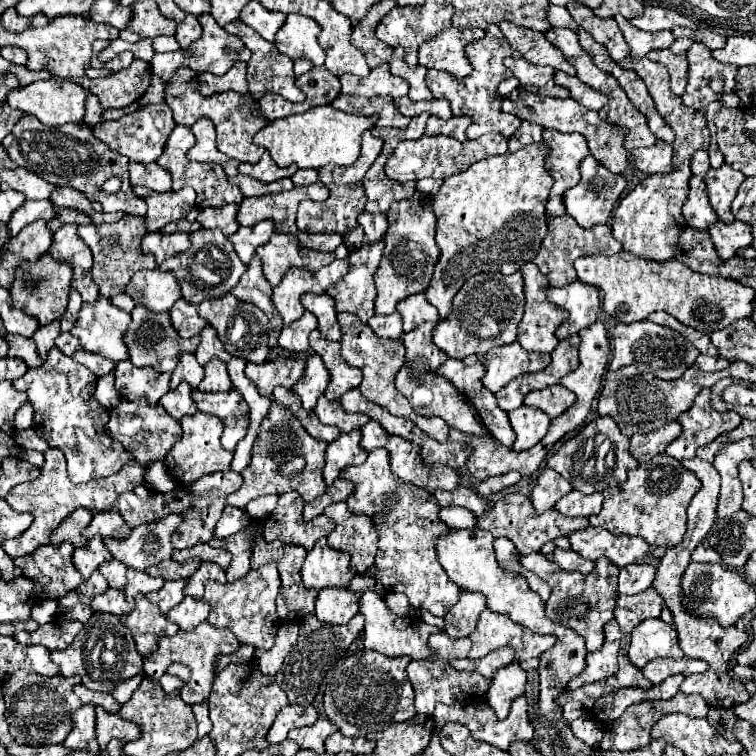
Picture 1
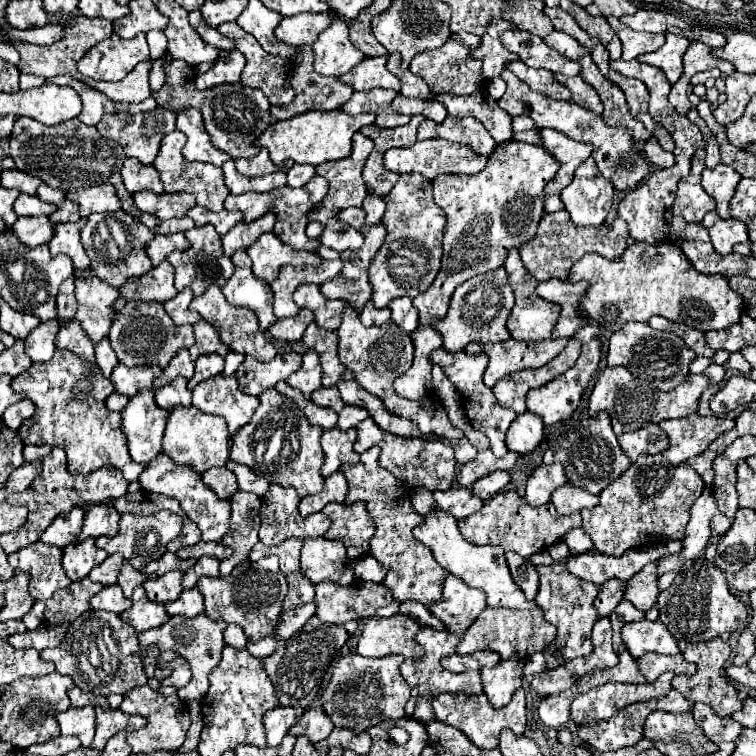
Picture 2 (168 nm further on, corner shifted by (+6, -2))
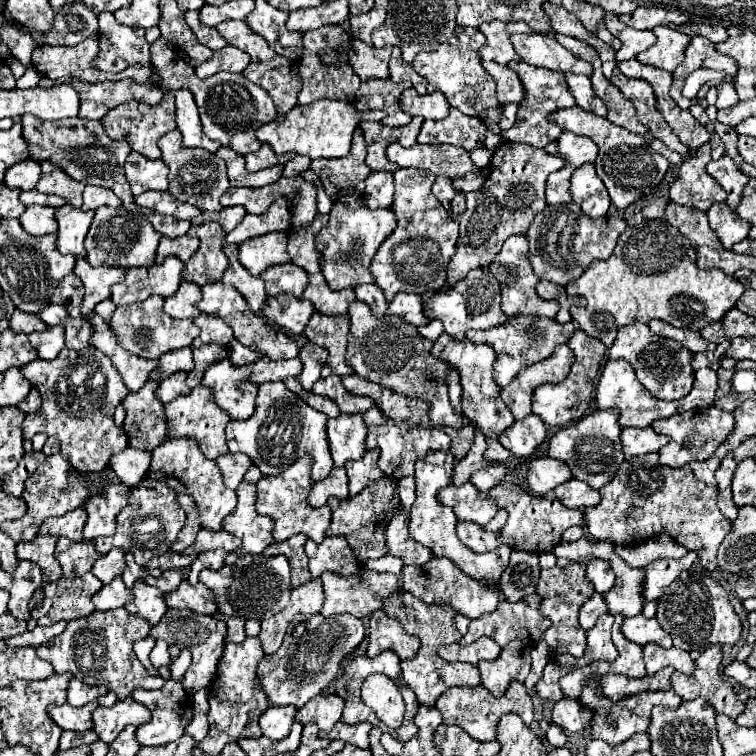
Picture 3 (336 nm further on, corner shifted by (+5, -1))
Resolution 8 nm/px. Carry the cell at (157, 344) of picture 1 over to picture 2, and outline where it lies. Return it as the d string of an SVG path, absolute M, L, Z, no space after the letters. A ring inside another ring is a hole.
M128 302L124 310L120 310L114 316L114 324L110 330L110 344L118 356L118 360L126 366L160 366L166 368L166 364L176 356L178 350L190 348L194 344L194 332L192 326L176 326L172 318L166 314L162 304L132 304Z

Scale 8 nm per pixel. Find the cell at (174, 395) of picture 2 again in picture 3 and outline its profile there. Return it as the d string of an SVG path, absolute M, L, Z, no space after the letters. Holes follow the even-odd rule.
M185 371L173 373L171 377L163 379L163 381L159 383L157 391L155 391L157 399L159 399L161 403L169 403L169 401L171 401L171 399L175 399L177 395L181 395L181 393L189 393L191 389L187 387L185 379L187 379L187 373L185 373Z

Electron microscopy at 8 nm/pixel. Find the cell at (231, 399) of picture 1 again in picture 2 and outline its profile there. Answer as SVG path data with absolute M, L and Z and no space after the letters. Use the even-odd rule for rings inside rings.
M214 376L192 392L192 406L206 414L218 414L228 422L228 432L234 436L258 408L258 398L244 394L234 376Z

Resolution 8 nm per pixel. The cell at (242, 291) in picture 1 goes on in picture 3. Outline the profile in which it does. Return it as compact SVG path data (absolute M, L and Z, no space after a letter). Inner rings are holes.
M225 245L225 251L223 251L229 259L229 267L223 275L223 283L227 285L233 285L243 297L245 301L249 303L251 311L255 311L257 315L261 313L261 305L265 303L267 299L267 293L265 293L265 285L259 277L251 275L239 261L237 261L237 245Z

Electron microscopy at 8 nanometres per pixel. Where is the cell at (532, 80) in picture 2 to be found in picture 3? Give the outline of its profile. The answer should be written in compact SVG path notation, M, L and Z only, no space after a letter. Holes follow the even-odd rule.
M511 61L507 65L509 69L513 69L521 83L523 83L523 89L525 89L525 99L523 103L519 105L519 113L517 113L517 121L511 129L503 131L501 137L505 141L523 141L523 143L529 143L533 147L539 147L539 149L545 149L551 141L557 141L557 137L561 135L561 127L555 127L547 117L549 113L557 111L557 109L565 109L565 107L571 107L575 105L575 99L573 95L569 93L569 87L567 87L567 81L565 81L565 75L563 73L555 73L551 69L541 69L541 67L533 67L533 65L527 65L525 61Z

